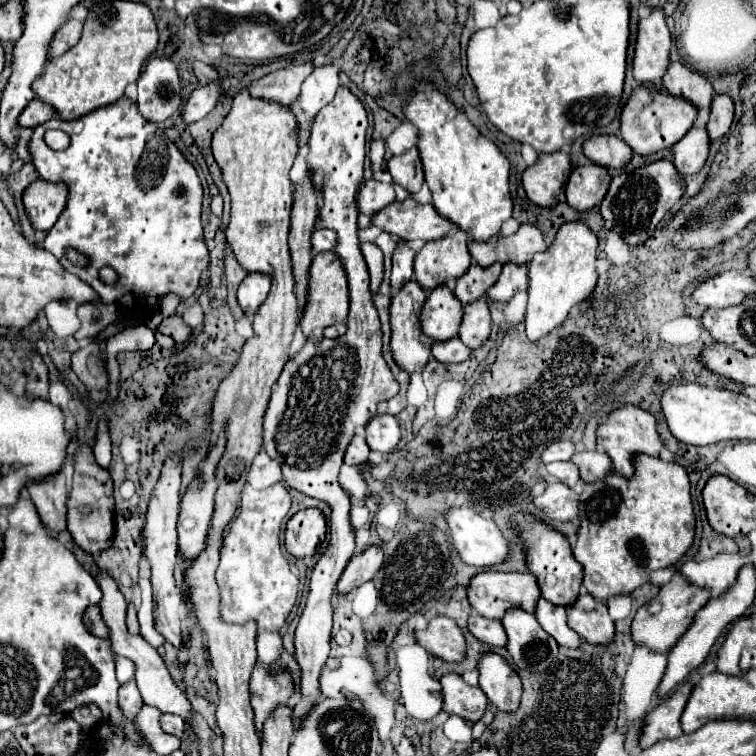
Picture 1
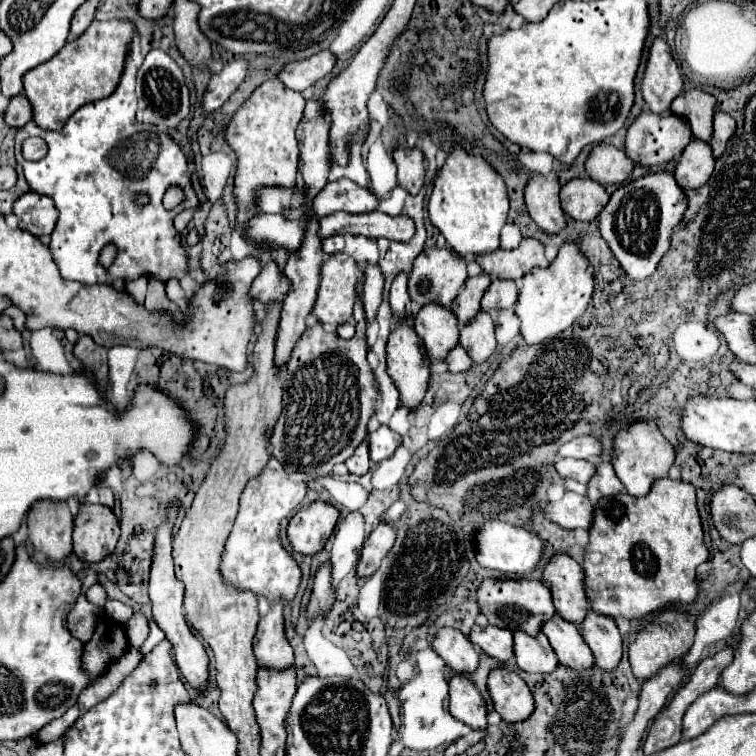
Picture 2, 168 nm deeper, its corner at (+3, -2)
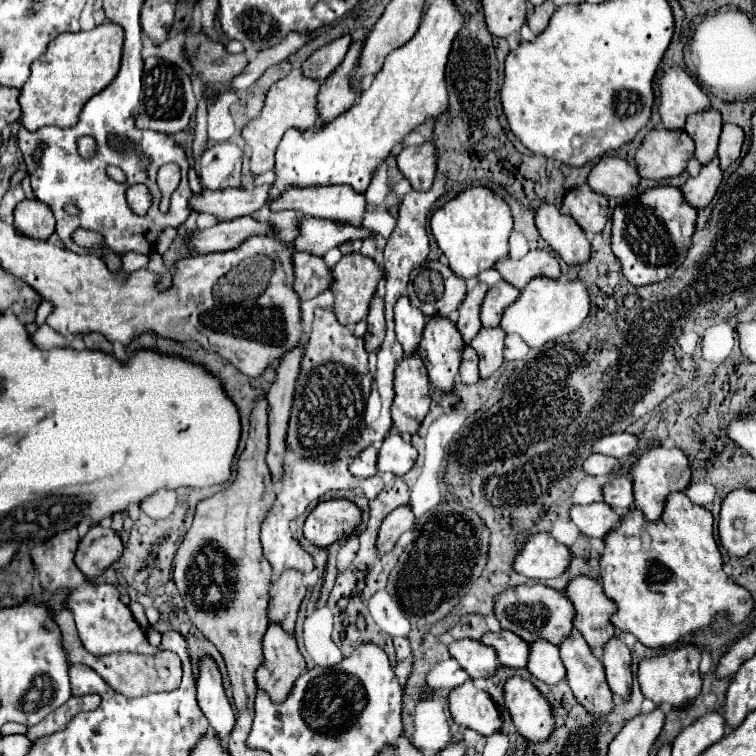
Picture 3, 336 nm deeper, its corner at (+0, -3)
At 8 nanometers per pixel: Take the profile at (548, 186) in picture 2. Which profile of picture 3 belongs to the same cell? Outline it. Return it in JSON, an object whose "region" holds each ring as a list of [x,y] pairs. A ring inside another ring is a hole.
{"region":[[[542,203],[536,209],[536,227],[542,239],[568,265],[580,265],[590,257],[590,241],[584,231],[570,215],[564,215],[558,205]]]}

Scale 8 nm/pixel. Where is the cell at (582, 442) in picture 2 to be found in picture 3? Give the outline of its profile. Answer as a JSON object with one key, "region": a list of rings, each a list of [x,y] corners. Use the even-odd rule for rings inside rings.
{"region":[[[612,433],[612,435],[606,435],[604,439],[598,439],[592,445],[592,453],[622,459],[636,449],[636,441],[638,441],[638,437],[632,433]]]}

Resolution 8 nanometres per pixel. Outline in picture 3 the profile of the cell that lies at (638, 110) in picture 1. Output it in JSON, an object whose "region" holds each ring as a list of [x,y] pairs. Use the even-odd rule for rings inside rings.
{"region":[[[652,129],[636,151],[638,173],[646,179],[680,175],[694,155],[692,137],[686,131]]]}

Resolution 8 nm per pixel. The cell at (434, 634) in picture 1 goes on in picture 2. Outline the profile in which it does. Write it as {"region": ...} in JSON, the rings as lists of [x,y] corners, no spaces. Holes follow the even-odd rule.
{"region":[[[441,630],[433,642],[435,652],[447,662],[447,666],[457,674],[471,674],[479,666],[479,652],[473,648],[471,640],[459,630]]]}

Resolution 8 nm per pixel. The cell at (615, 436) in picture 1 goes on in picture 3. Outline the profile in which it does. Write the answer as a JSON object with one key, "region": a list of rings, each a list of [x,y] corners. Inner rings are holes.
{"region":[[[652,443],[630,467],[630,477],[634,485],[634,505],[646,515],[646,519],[656,521],[664,509],[666,495],[672,491],[684,491],[690,483],[690,467],[686,455],[678,447],[666,447],[662,443]]]}

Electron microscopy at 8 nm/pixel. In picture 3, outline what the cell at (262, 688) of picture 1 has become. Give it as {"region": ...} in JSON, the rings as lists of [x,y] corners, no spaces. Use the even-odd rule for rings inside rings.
{"region":[[[288,569],[280,575],[276,583],[270,587],[270,605],[268,605],[268,621],[280,623],[284,631],[294,633],[294,621],[298,615],[298,607],[306,595],[306,587],[302,585],[302,573]]]}

